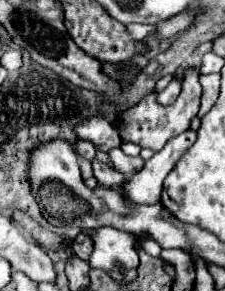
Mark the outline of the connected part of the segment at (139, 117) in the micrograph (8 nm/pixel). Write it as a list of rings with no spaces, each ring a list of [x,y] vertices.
[[[186,71],[186,79],[182,83],[182,91],[180,91],[178,99],[172,105],[168,105],[168,107],[158,105],[156,103],[156,95],[150,93],[138,105],[130,107],[124,113],[124,121],[118,127],[118,131],[120,131],[120,135],[126,141],[132,141],[132,143],[136,143],[140,147],[148,147],[152,151],[160,151],[166,145],[168,139],[172,139],[174,135],[186,131],[190,127],[192,117],[196,117],[196,113],[200,109],[200,95],[202,95],[202,87],[198,83],[198,71]]]

